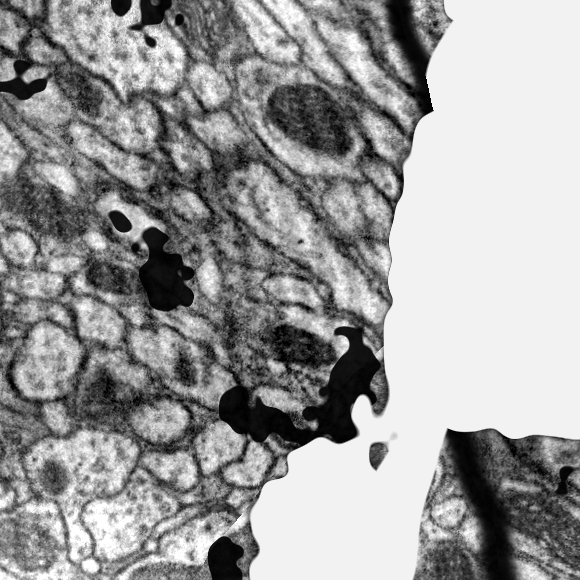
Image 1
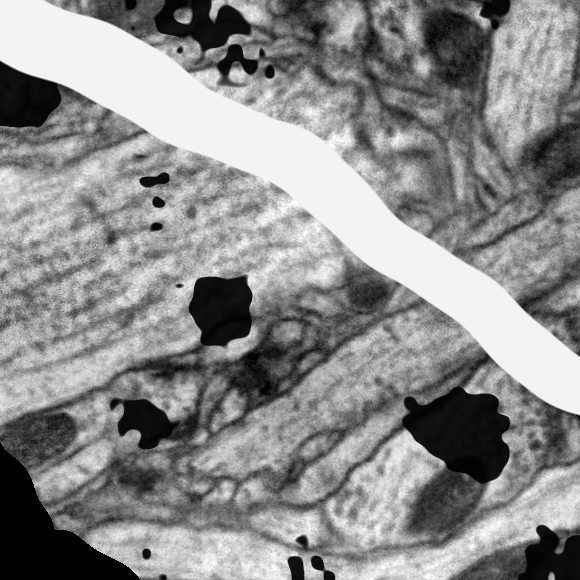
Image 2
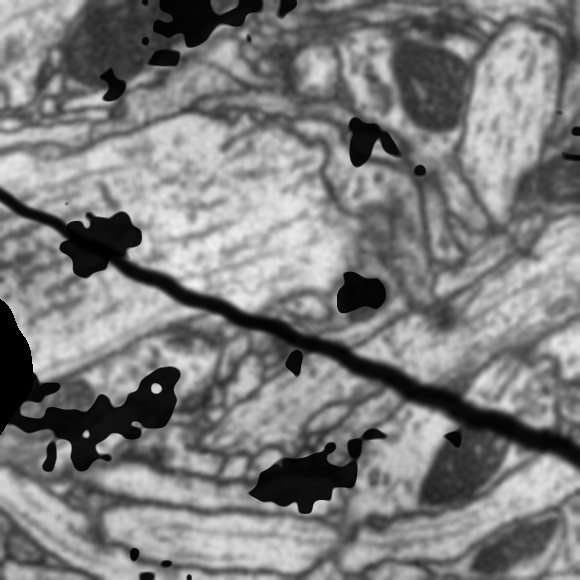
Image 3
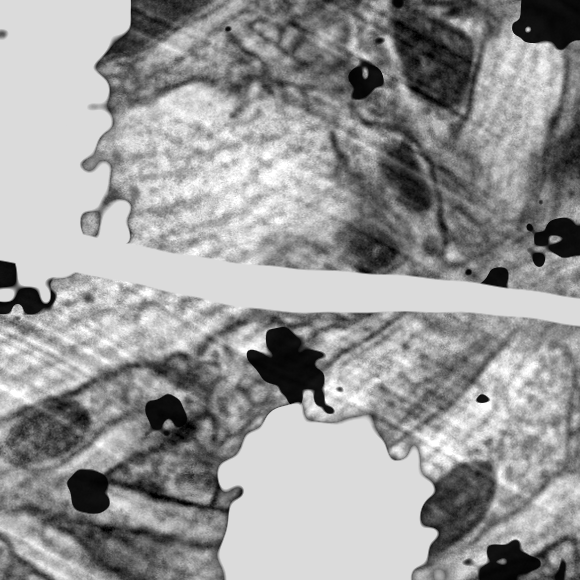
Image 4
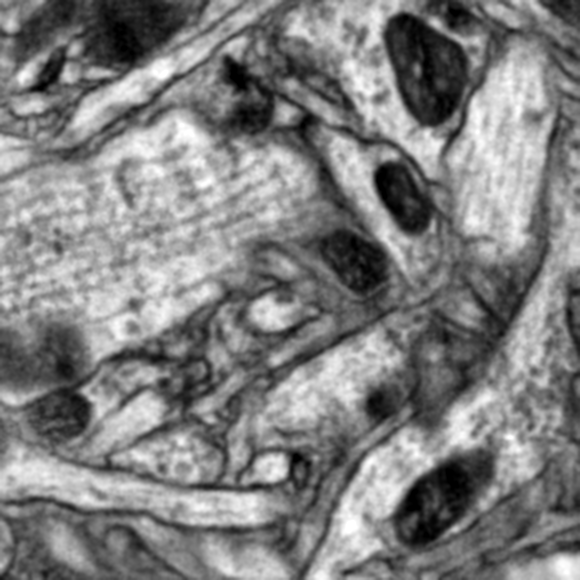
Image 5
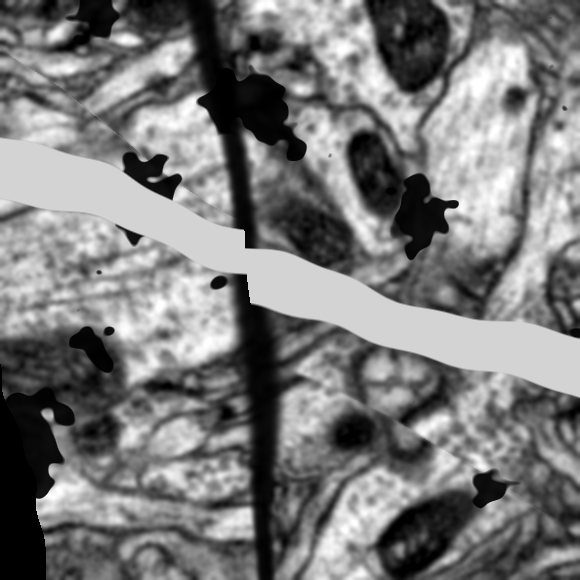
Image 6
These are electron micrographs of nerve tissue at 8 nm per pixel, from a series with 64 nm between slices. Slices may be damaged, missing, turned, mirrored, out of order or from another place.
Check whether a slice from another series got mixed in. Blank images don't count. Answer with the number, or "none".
1

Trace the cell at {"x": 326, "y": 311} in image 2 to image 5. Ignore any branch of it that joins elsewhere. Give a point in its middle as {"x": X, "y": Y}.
{"x": 274, "y": 262}

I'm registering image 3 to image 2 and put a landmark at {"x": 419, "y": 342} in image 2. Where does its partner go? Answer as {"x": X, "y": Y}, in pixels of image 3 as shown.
{"x": 418, "y": 350}

